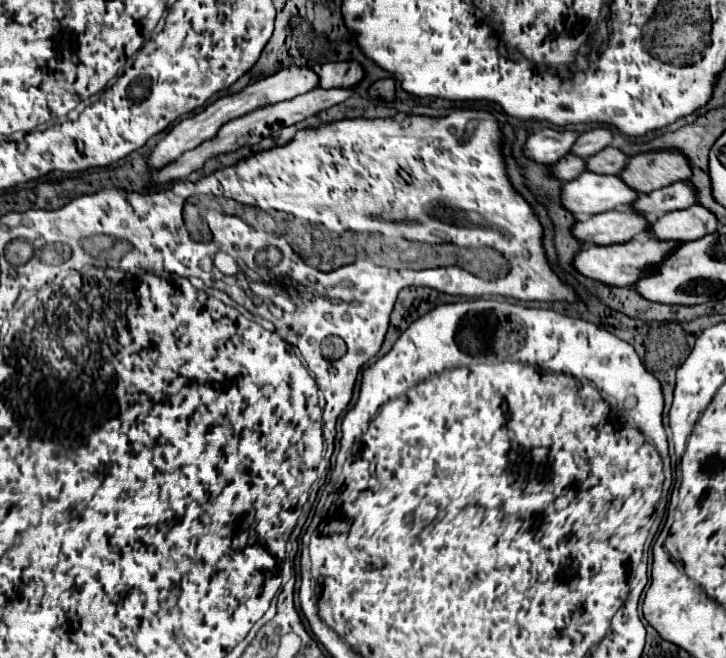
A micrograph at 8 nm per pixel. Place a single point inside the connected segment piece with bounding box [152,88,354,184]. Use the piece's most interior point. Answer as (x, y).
(249, 130)

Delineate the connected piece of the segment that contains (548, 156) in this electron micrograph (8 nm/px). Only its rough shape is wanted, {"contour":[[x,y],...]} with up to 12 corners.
{"contour":[[546,128],[528,136],[524,154],[554,164],[580,132]]}

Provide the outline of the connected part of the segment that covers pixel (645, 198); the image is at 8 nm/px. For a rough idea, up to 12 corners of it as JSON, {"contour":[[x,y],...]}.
{"contour":[[690,182],[642,194],[632,208],[656,218],[698,204]]}

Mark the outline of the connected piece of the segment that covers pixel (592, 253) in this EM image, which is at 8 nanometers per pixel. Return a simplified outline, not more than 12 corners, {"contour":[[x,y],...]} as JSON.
{"contour":[[646,236],[576,254],[580,274],[634,286],[678,242]]}

